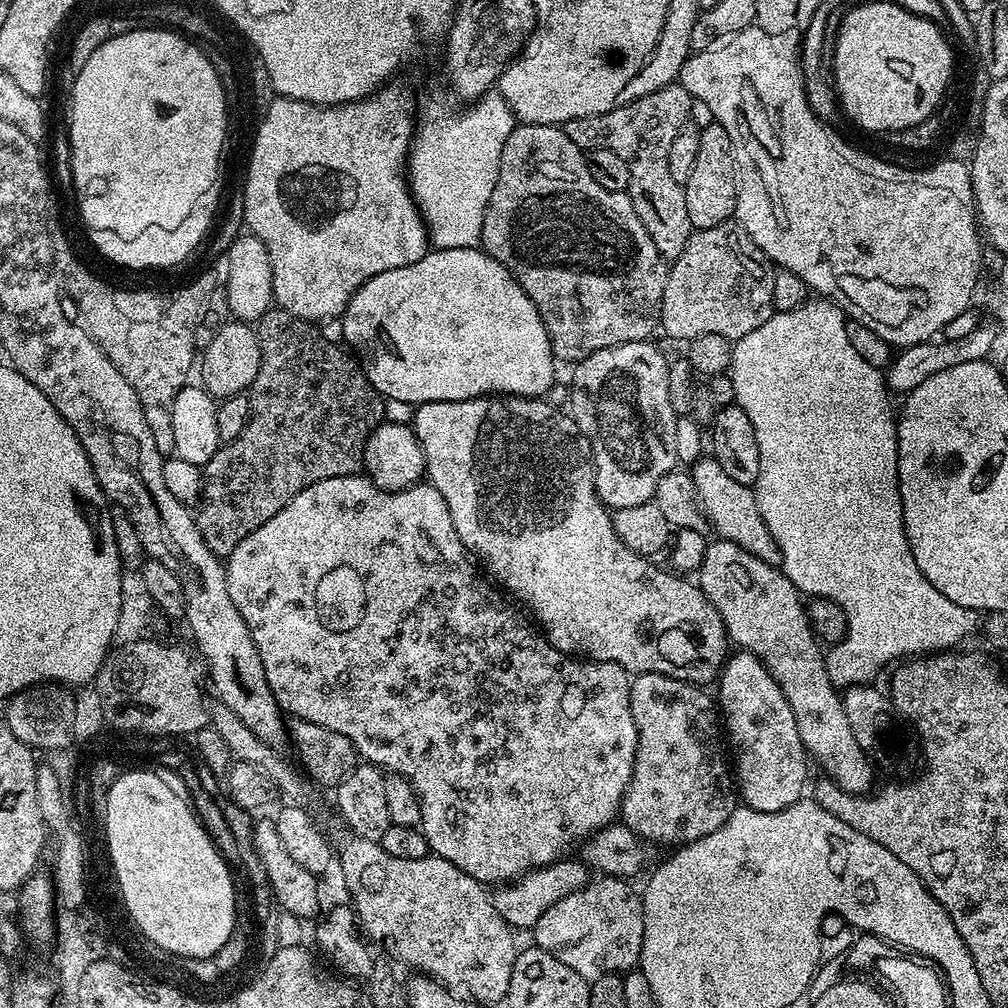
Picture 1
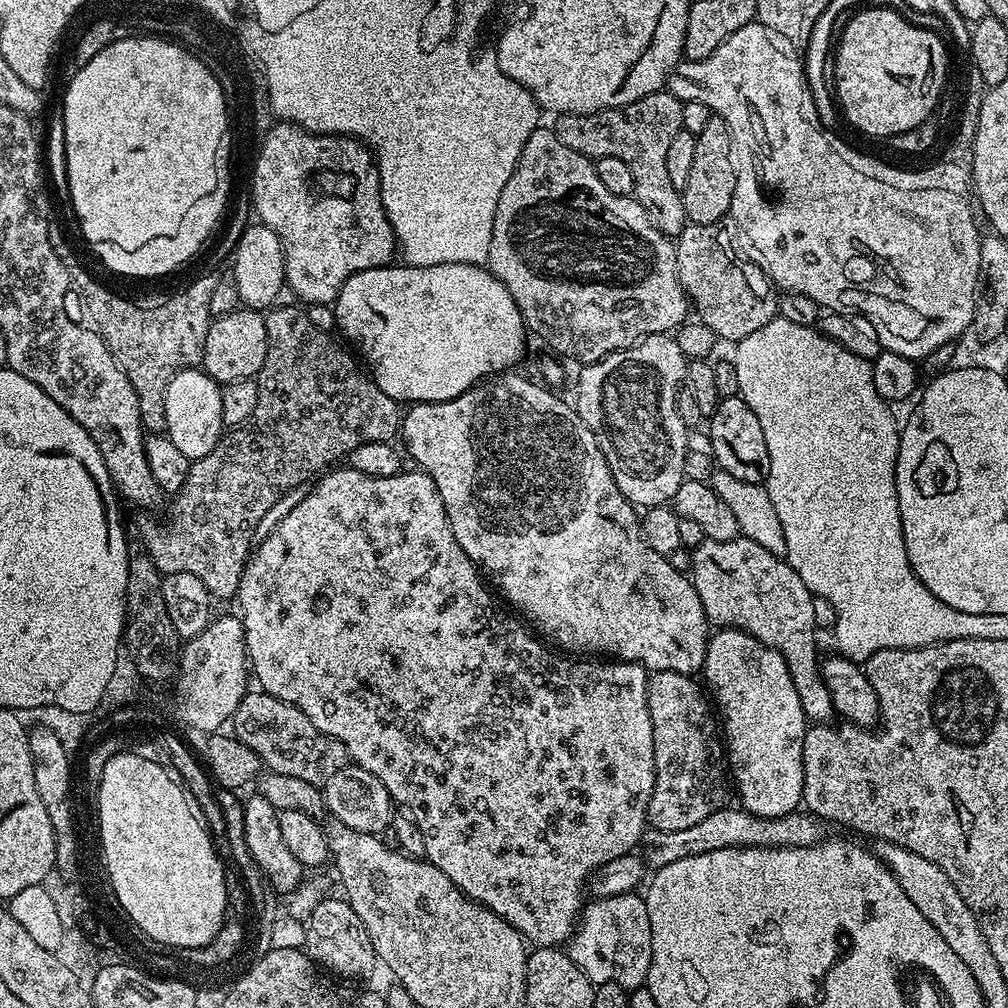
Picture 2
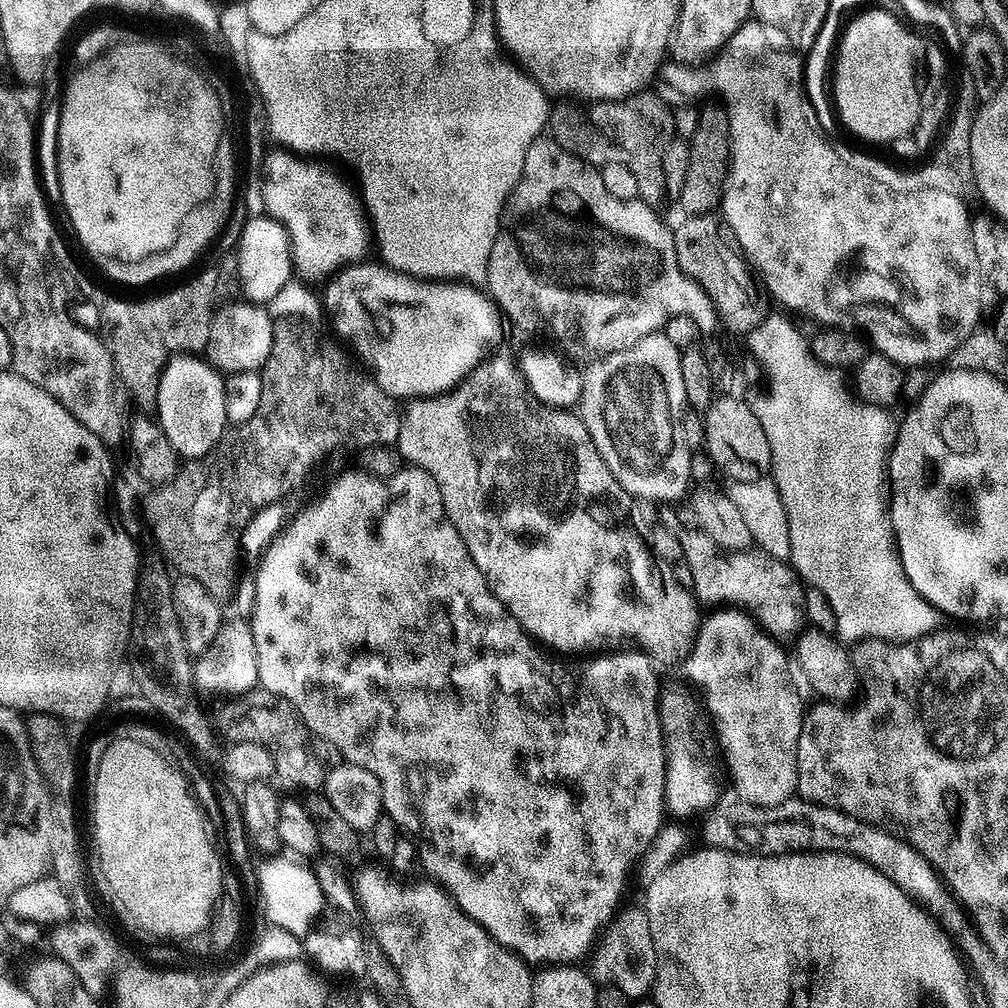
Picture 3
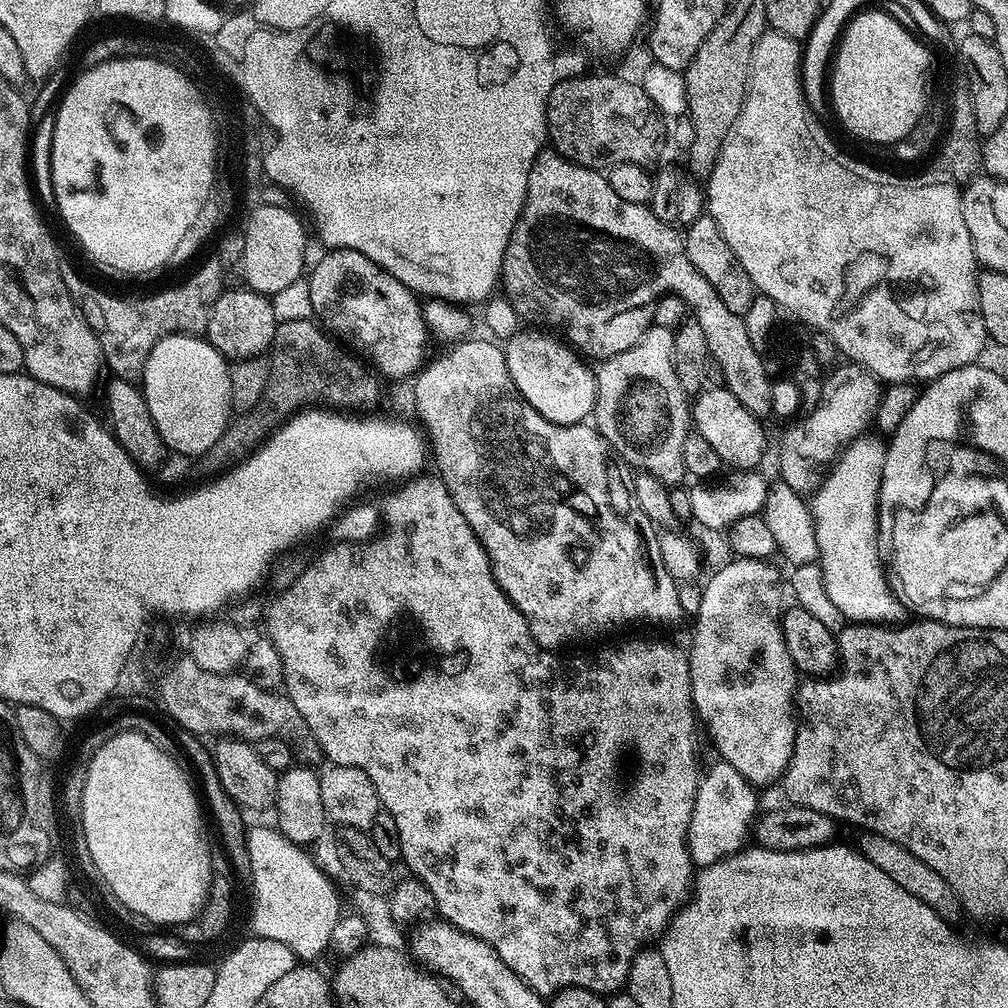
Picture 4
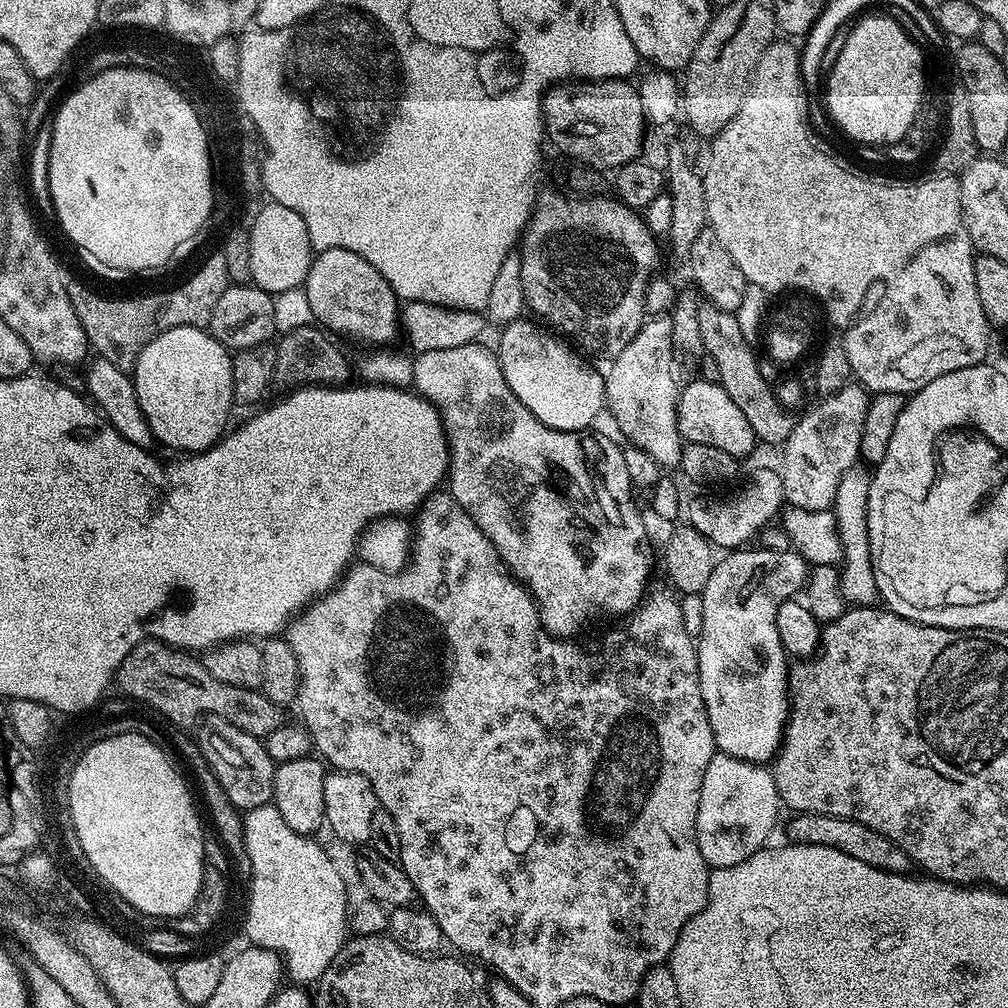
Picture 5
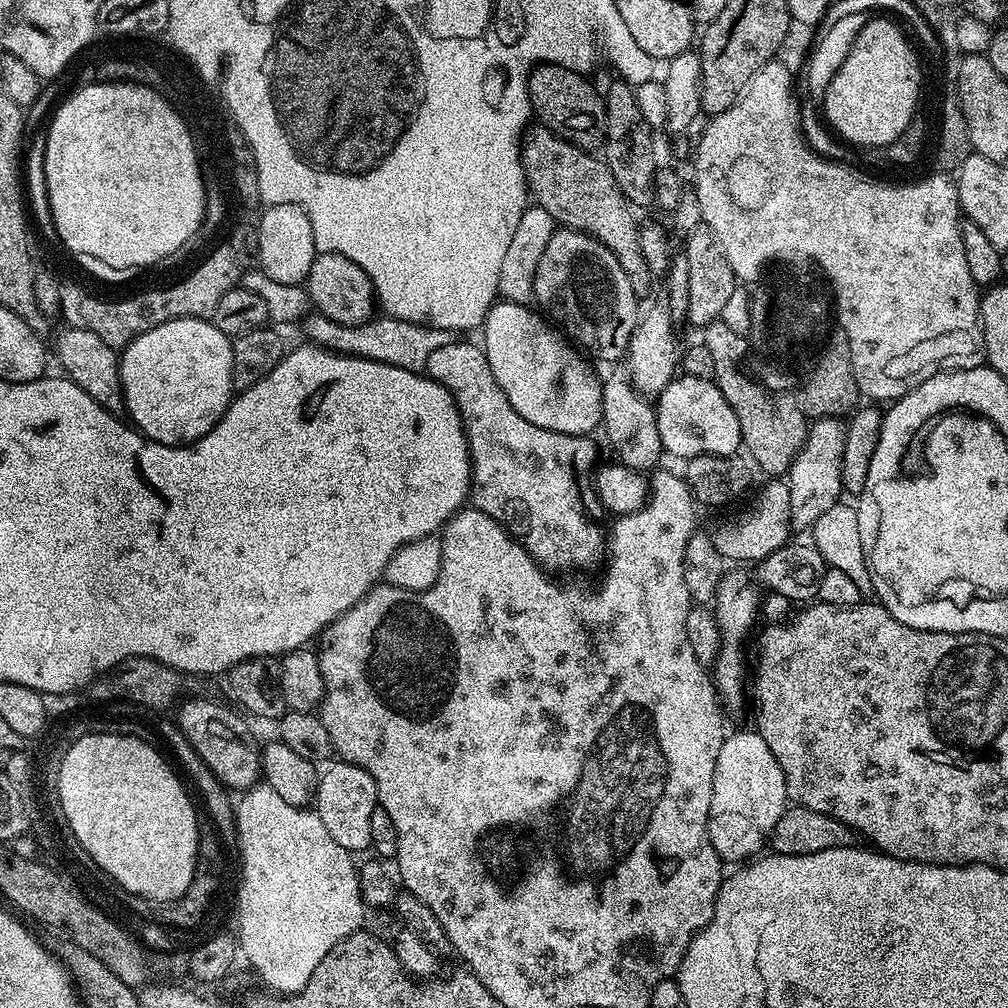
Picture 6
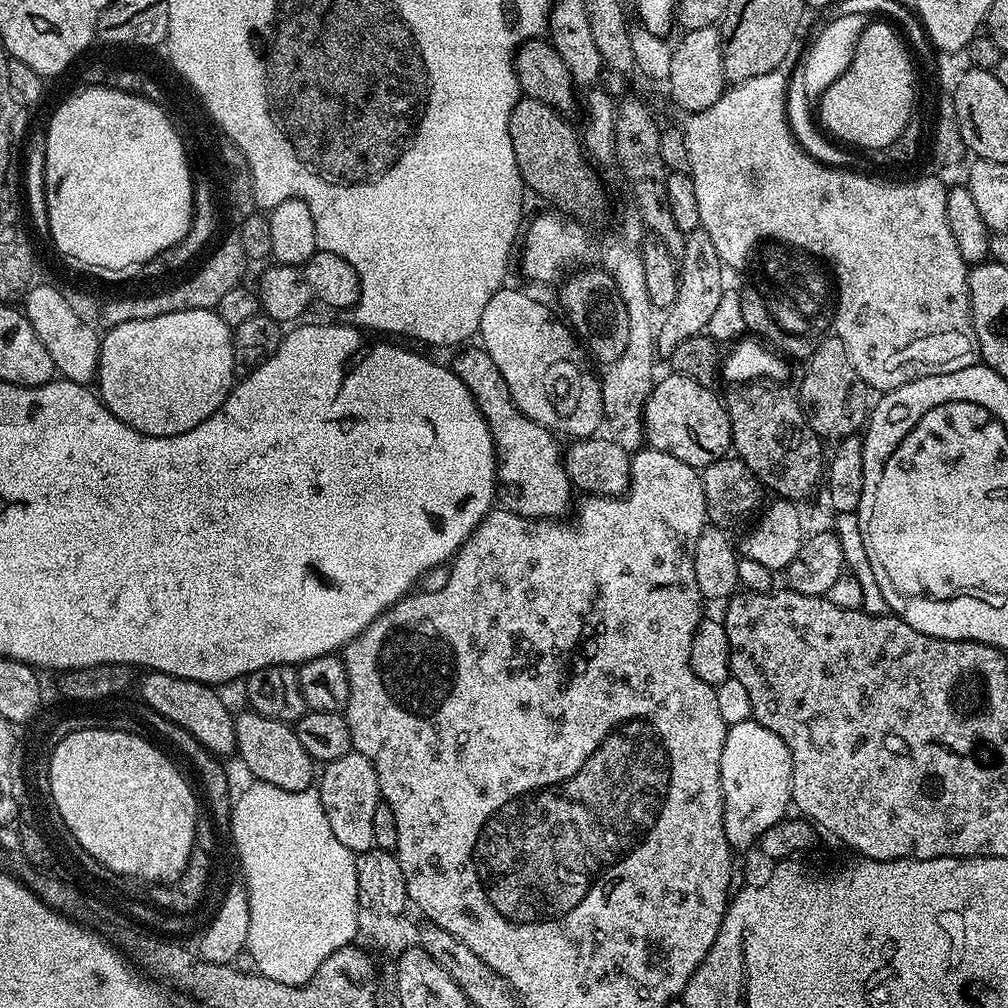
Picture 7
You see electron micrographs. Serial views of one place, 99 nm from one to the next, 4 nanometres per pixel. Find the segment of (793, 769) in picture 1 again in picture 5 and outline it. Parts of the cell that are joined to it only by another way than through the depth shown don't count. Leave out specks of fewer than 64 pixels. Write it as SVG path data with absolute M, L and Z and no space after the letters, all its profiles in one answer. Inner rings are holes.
M745 546L721 555L714 574L710 574L710 582L706 582L702 593L702 634L696 640L698 682L702 686L702 700L706 702L706 718L710 718L714 742L727 756L767 765L784 743L784 727L788 725L790 711L790 657L784 651L782 638L778 638L776 619L778 606L793 599L796 591L807 585L809 571L808 561L795 550L783 552L763 546Z

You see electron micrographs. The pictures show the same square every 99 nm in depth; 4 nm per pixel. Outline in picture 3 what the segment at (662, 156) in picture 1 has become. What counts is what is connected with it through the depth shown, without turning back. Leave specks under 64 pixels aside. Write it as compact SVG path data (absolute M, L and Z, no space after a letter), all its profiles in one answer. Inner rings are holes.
M652 90L633 92L623 100L597 100L592 103L568 102L560 104L550 112L550 136L570 154L587 164L599 166L618 162L627 166L634 178L638 178L639 199L646 204L660 206L665 203L662 154L674 139L672 132L676 120L668 104Z

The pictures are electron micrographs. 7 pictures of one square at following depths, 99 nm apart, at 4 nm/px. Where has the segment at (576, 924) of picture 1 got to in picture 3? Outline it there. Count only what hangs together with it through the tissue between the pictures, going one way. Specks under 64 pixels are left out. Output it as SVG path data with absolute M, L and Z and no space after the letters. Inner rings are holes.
M637 910L629 916L624 915L619 915L603 935L602 947L599 949L600 961L596 964L594 976L597 981L622 990L622 994L626 994L629 1000L635 1002L647 997L655 989L658 958L654 950L654 938L650 938L647 912Z

